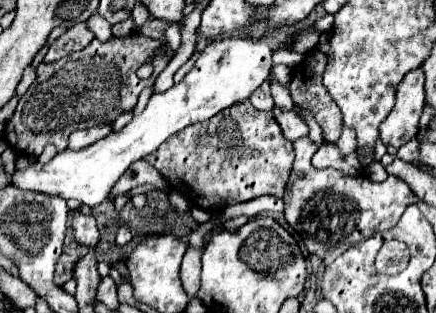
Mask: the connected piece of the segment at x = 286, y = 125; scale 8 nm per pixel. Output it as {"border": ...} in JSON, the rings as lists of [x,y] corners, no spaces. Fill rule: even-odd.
{"border":[[[274,107],[274,117],[280,123],[288,141],[296,141],[298,137],[306,137],[310,133],[306,121],[296,111],[280,111],[278,107]]]}

